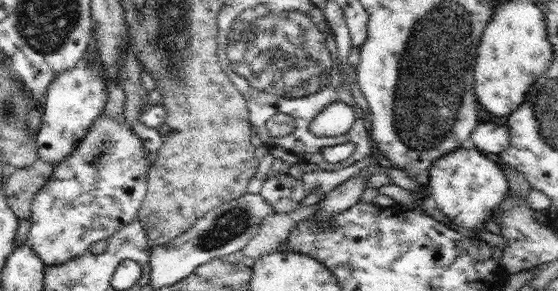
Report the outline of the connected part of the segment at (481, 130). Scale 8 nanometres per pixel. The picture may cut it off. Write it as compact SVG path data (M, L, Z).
M479 123L471 133L469 145L489 156L497 157L509 148L509 130L507 124Z

